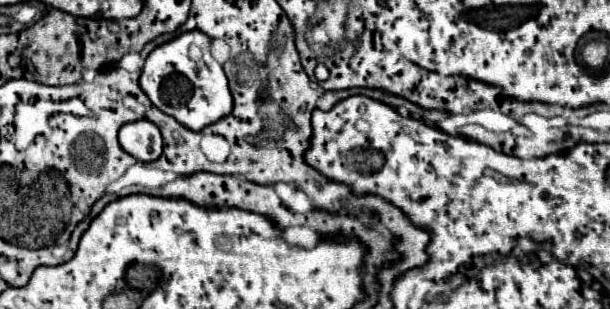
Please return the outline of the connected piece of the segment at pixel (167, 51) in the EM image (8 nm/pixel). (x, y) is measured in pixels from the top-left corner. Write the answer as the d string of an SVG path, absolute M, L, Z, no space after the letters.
M199 31L181 33L173 41L153 49L145 59L139 85L157 109L175 117L191 131L201 131L205 125L211 125L233 111L233 97L223 67L211 55L211 39Z

